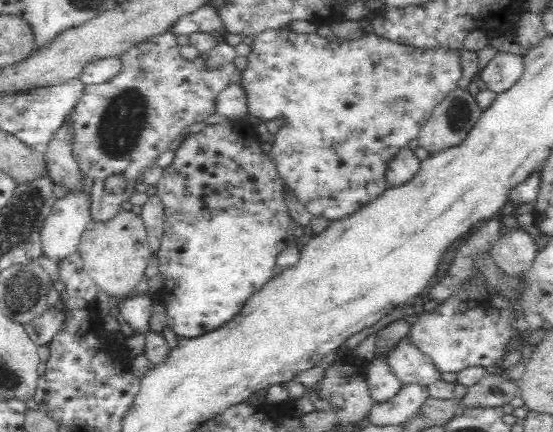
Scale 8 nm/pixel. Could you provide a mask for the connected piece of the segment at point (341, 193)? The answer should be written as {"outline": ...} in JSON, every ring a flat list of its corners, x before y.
{"outline":[[285,26,261,31,255,35,253,45,250,48,251,53,247,56,247,67,241,73,241,85,244,95,247,97,248,114,257,117,263,123,275,119,285,119,285,125,275,134,275,142,268,154,273,158,279,175,286,183,286,188,292,192,292,195,295,195,305,210,312,217,324,217,329,221,351,215,361,205,376,199,389,188,386,171,391,157,399,149,406,147,411,139,418,137,422,128,431,118,434,107,458,87,459,79,462,77,459,53,454,53,454,51,421,51,415,47,389,41,375,33,364,34,359,39,341,40,322,37,317,32,293,33]]}

